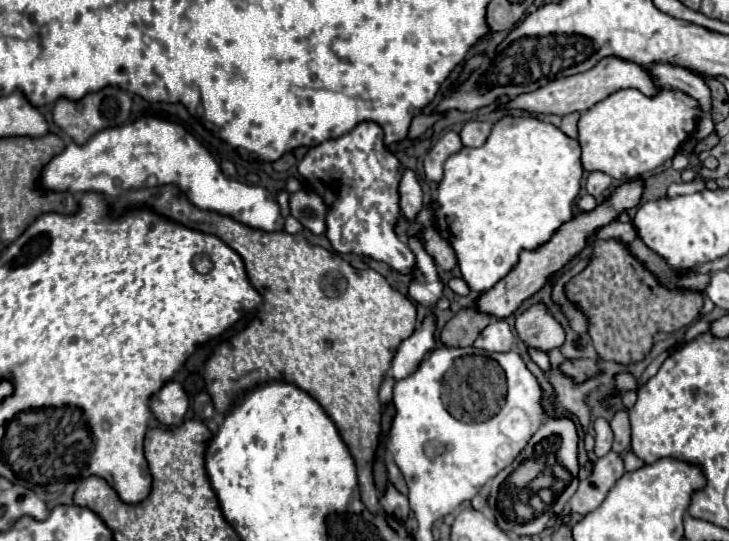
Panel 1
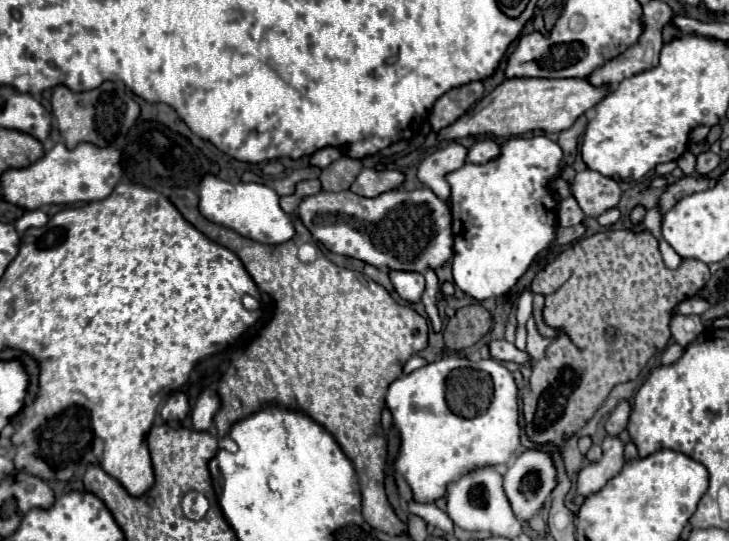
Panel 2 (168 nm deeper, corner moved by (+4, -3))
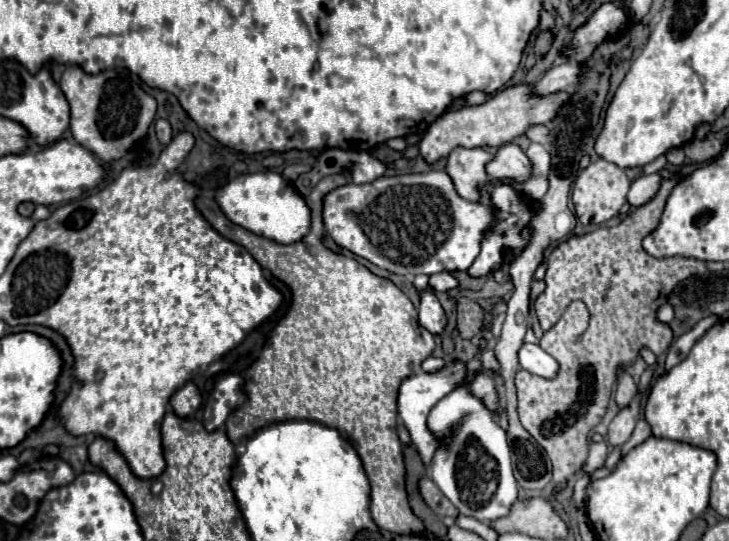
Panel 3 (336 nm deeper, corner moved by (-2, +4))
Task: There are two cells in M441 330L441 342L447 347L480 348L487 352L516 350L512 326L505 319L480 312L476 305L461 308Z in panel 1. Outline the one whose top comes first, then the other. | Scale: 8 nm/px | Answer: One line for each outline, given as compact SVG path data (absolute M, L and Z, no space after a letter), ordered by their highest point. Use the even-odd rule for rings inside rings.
M476 305L461 308L441 330L441 342L447 347L471 347L478 334L495 319L491 314L480 312Z
M493 319L485 330L478 334L474 348L487 352L506 353L516 350L516 341L512 326L505 319Z

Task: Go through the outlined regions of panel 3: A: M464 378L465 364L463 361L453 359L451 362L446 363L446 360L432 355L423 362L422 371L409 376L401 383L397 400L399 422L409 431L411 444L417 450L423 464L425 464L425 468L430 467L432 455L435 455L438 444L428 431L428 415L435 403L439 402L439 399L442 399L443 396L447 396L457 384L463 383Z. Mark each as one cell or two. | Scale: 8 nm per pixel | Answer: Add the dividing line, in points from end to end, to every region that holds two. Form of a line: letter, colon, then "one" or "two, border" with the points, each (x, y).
A: two, border (446, 363), (444, 367), (432, 373), (421, 371)

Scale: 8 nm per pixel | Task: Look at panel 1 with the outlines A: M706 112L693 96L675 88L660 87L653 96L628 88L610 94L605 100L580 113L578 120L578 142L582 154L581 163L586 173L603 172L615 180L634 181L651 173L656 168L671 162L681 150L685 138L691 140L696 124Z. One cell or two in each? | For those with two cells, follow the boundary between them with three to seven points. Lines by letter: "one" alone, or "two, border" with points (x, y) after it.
A: one

